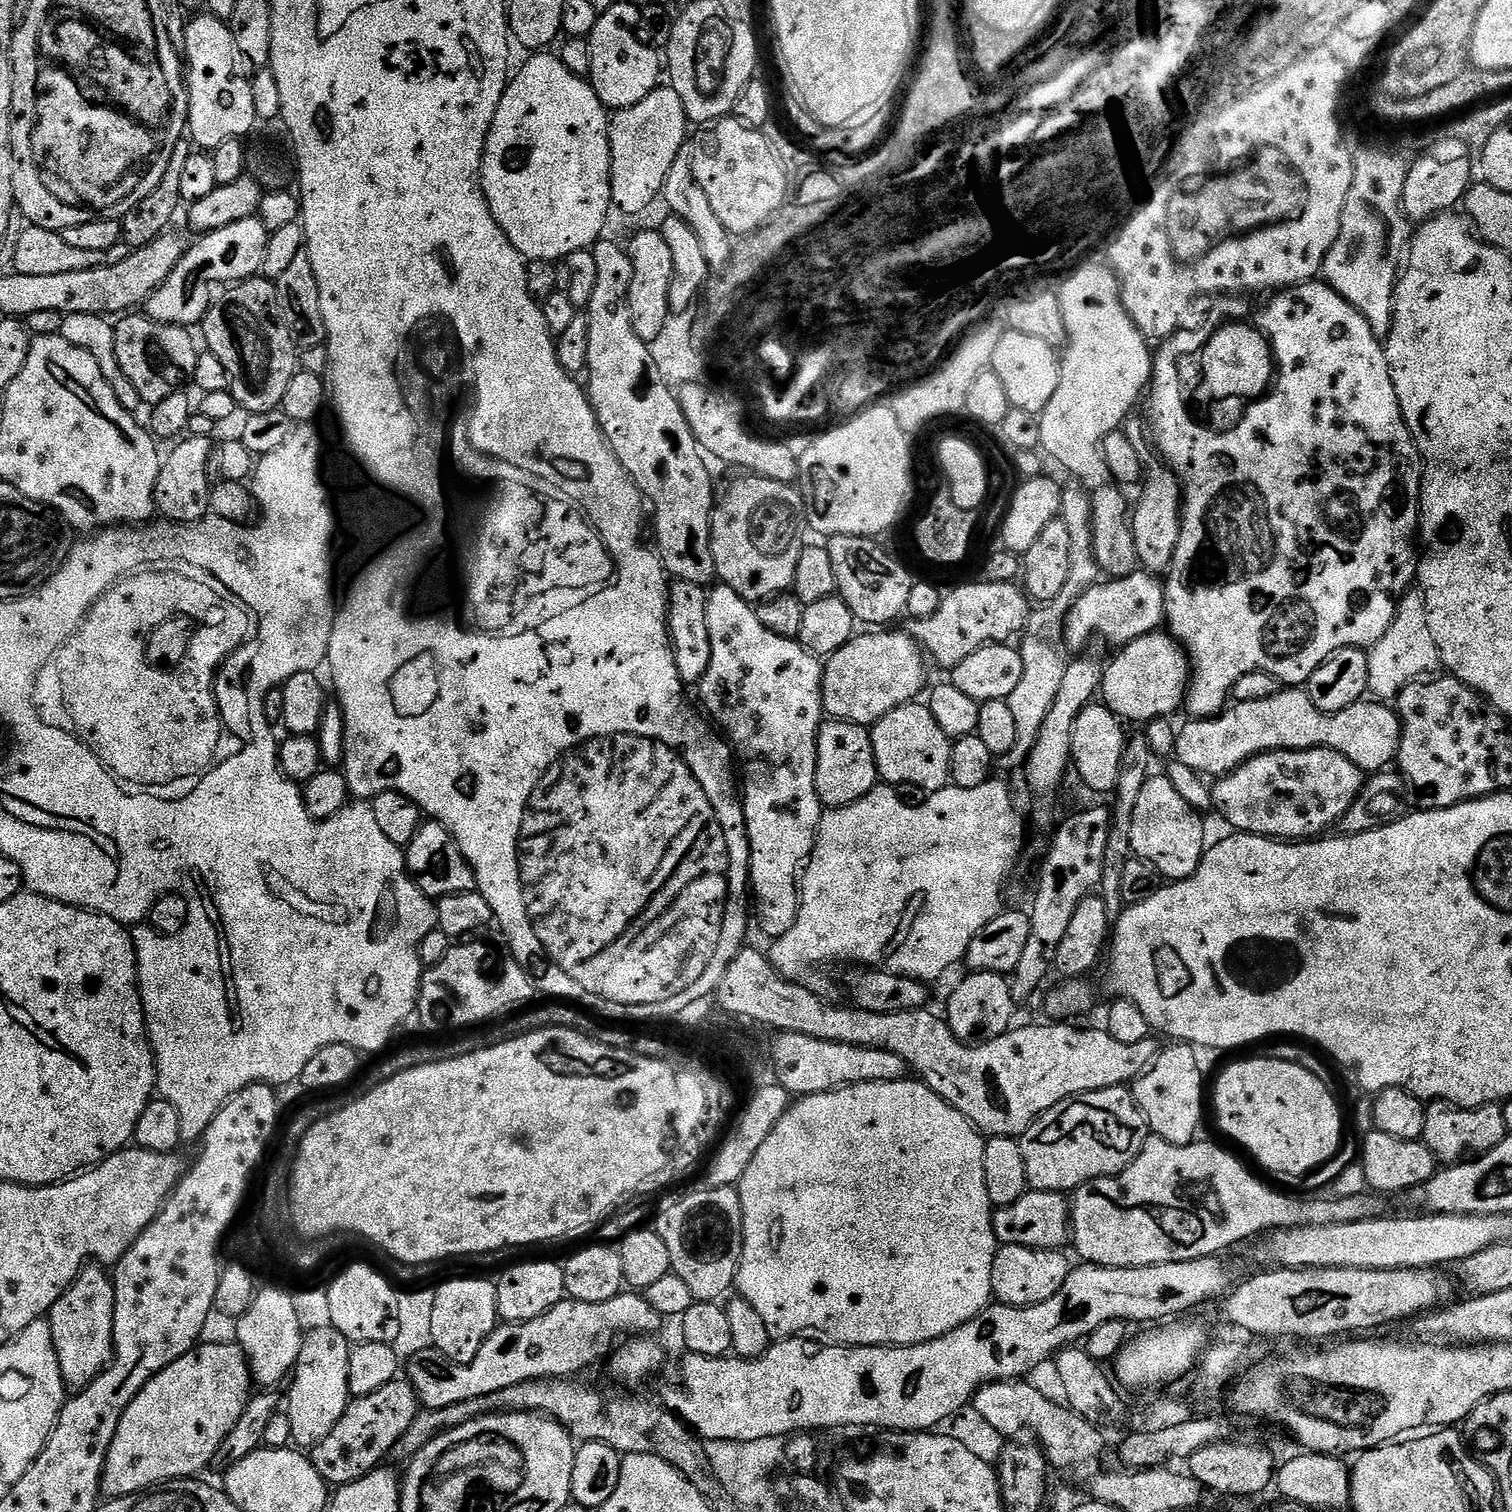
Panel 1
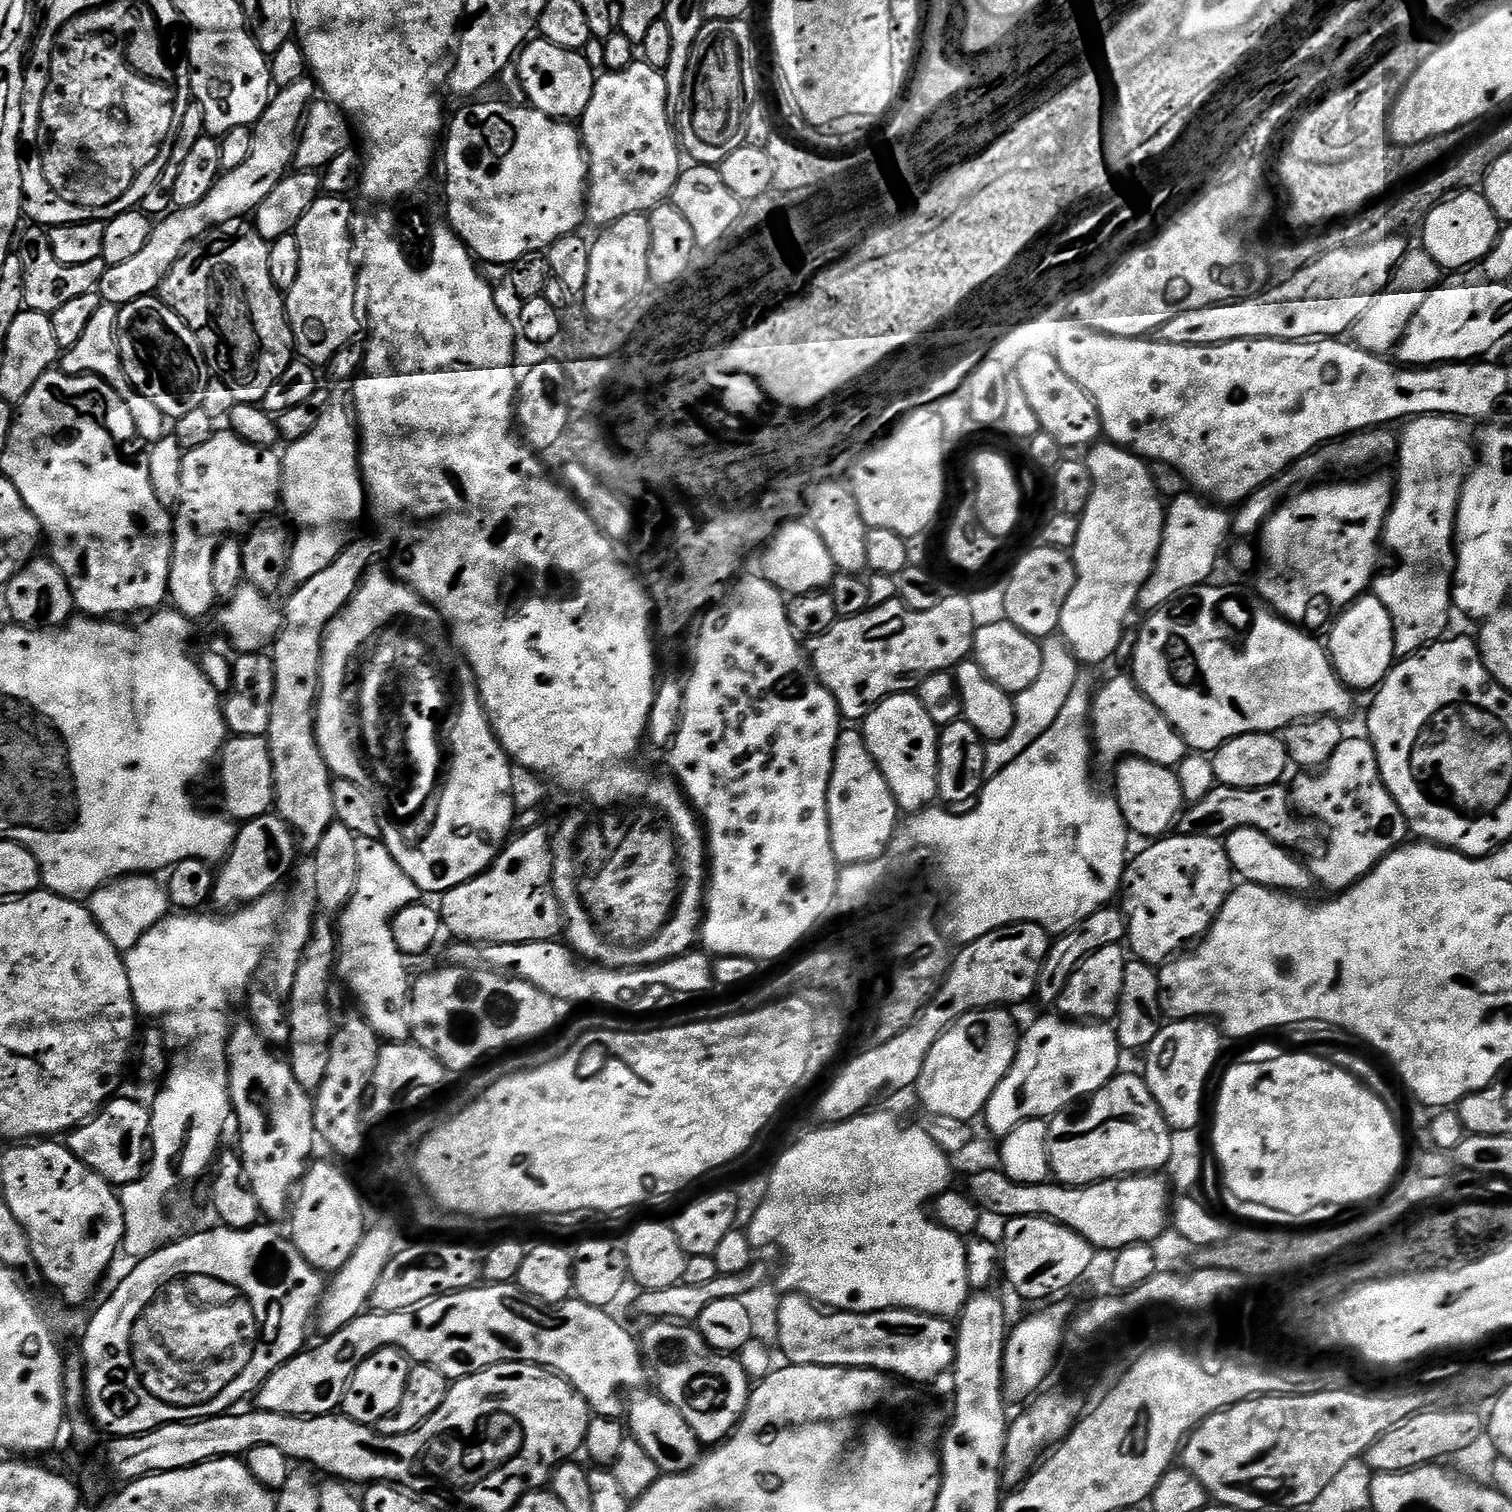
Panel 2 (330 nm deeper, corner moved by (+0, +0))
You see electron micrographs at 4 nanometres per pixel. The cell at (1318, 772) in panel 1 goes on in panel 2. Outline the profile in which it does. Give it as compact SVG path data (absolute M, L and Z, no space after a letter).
M1346 738L1340 743L1338 750L1334 750L1334 754L1323 768L1300 774L1300 777L1290 784L1290 795L1292 806L1301 817L1311 818L1317 825L1320 823L1328 827L1328 849L1310 861L1310 871L1313 881L1329 888L1332 891L1329 893L1339 894L1353 888L1363 876L1375 868L1383 856L1389 856L1395 848L1401 847L1409 839L1408 820L1402 814L1398 802L1394 802L1390 790L1384 785L1376 751L1371 740L1367 738Z

